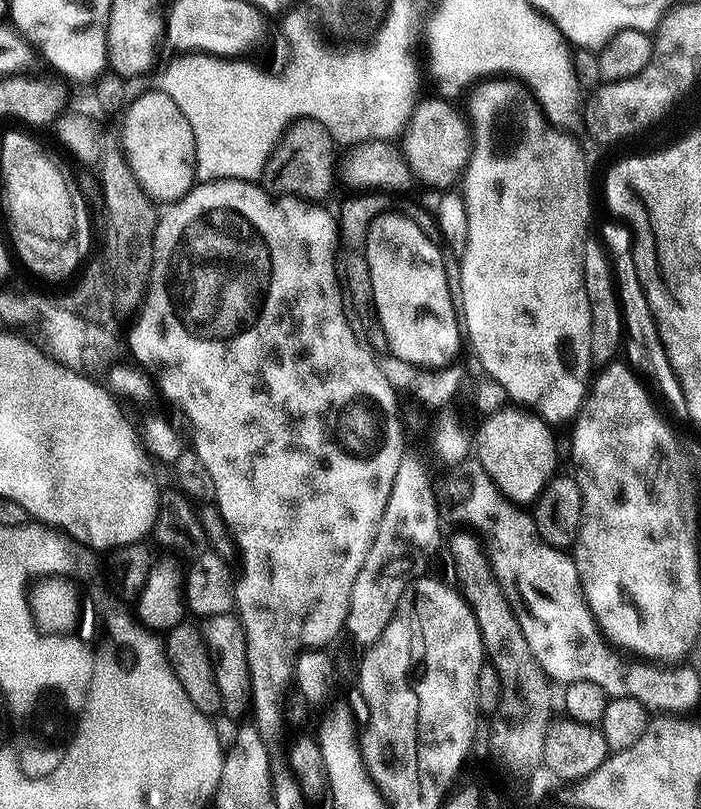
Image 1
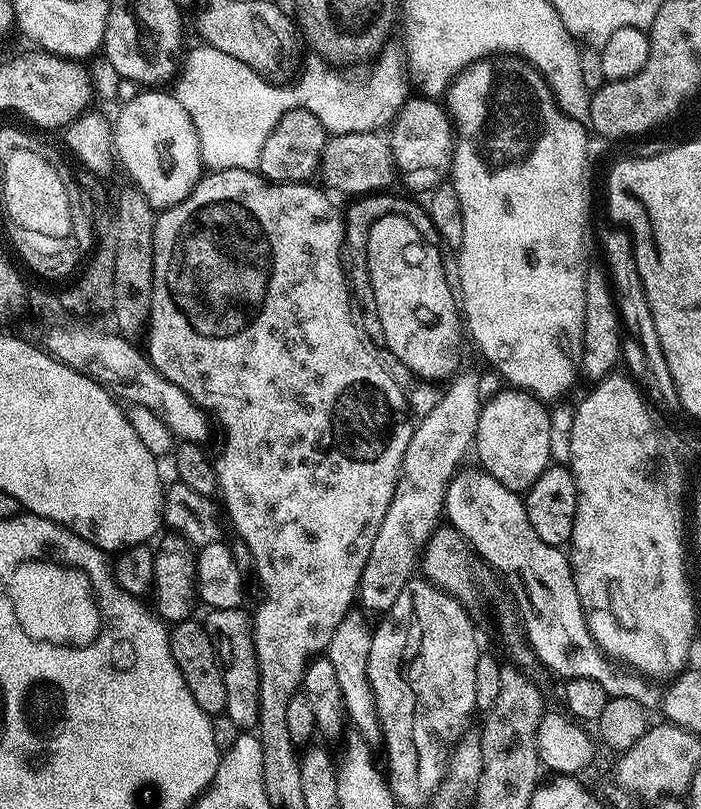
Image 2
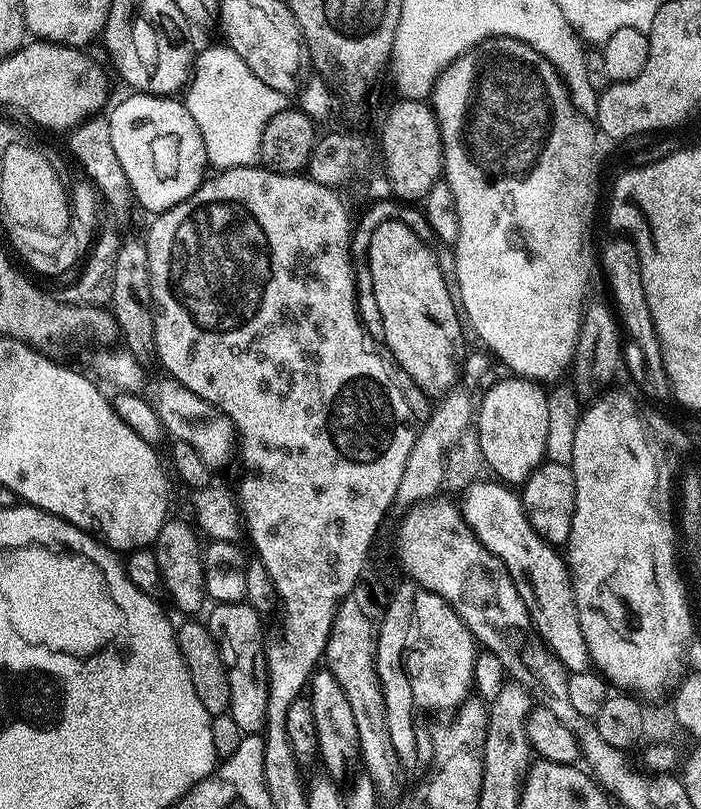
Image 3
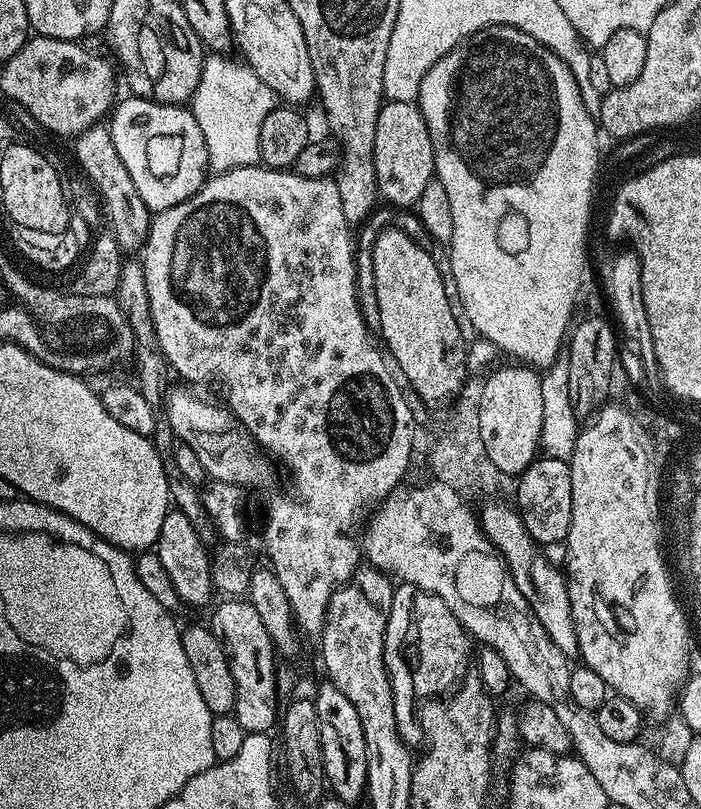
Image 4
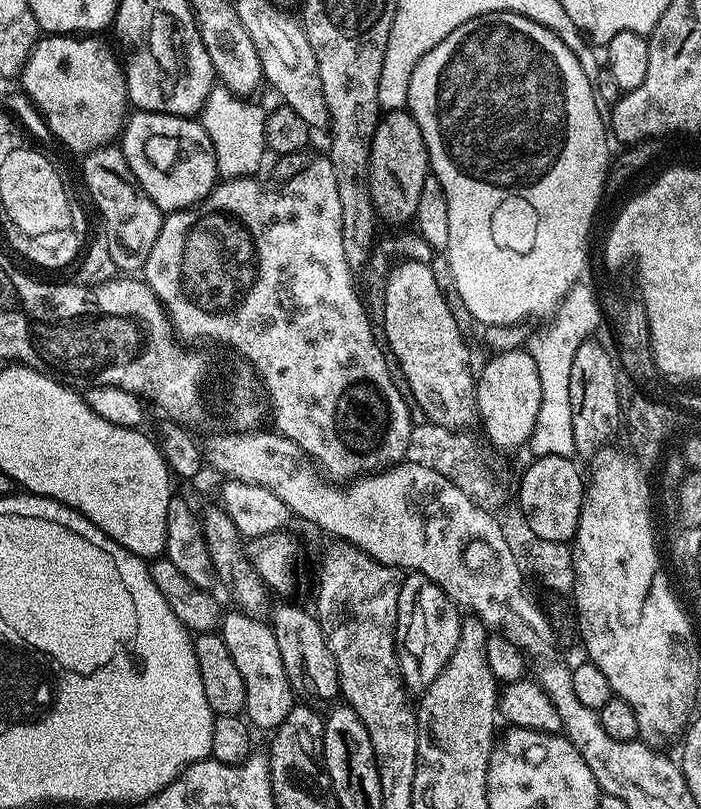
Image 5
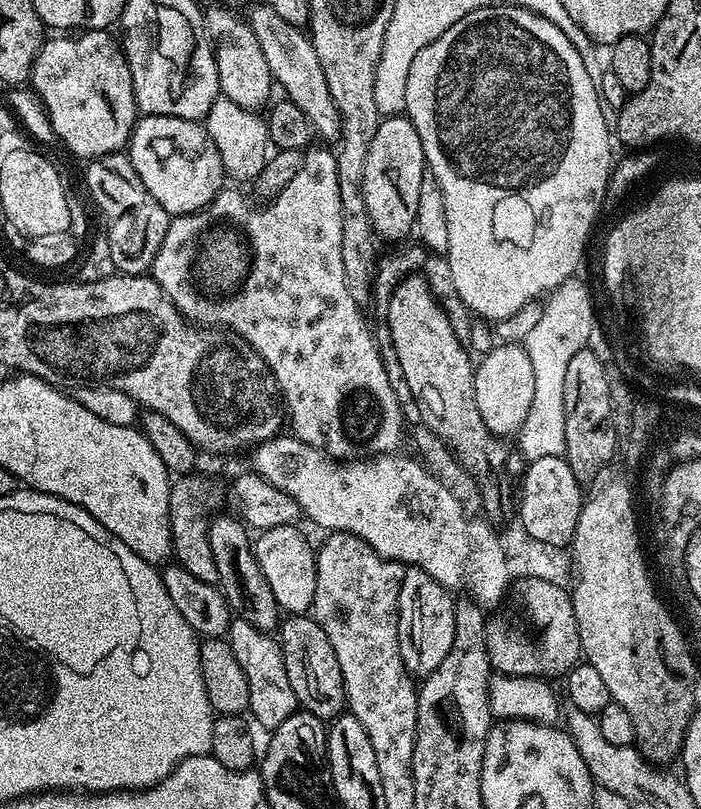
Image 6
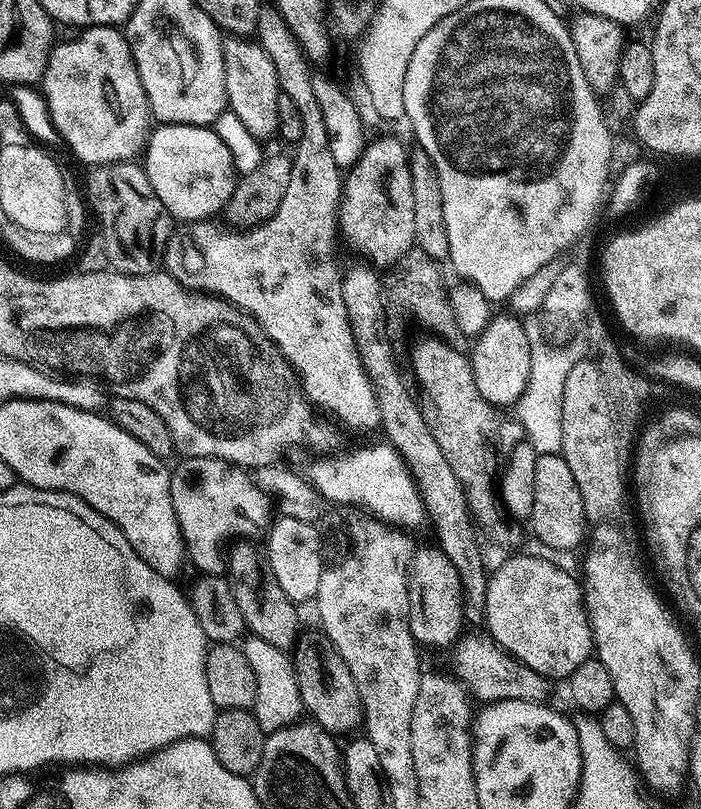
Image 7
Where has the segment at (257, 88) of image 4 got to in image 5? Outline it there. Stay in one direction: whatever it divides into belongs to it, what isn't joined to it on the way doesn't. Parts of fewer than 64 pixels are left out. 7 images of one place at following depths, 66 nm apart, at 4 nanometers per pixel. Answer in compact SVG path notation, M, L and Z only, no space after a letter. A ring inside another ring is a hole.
M227 86L213 87L212 93L208 95L208 101L204 103L202 113L202 123L210 142L214 146L216 155L216 170L224 178L248 178L260 168L260 163L266 157L266 145L264 142L264 118L265 109L260 109L258 105L251 104L250 99L237 94Z

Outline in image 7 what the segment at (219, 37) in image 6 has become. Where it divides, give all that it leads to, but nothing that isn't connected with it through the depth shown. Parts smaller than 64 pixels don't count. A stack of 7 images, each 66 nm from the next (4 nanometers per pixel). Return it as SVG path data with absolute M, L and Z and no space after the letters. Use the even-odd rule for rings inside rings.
M225 35L221 39L222 62L226 74L226 98L228 108L242 118L242 126L258 138L277 135L278 98L282 95L278 74L274 70L274 62L270 62L270 54L262 50L255 39L247 36Z

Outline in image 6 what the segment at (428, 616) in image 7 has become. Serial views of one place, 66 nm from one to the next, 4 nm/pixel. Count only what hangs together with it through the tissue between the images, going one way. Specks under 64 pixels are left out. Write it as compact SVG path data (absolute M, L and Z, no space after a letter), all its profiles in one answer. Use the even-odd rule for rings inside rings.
M408 566L404 569L398 606L400 607L398 610L398 638L404 665L408 667L408 671L412 673L413 677L429 676L440 665L442 658L446 658L446 654L450 654L450 650L453 648L454 618L456 617L456 600L453 593L442 587L426 570ZM422 598L428 598L432 602L432 632L428 636L420 632L420 630L424 630L422 624L426 624L426 622L422 622L418 608L416 608L416 614L412 614L412 604L410 604L410 602L420 602Z

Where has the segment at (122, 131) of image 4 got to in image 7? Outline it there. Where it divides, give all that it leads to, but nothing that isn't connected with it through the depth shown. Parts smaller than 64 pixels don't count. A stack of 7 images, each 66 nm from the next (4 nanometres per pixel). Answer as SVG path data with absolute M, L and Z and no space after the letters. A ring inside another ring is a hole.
M160 124L149 131L146 147L143 149L142 167L150 178L150 186L154 186L154 194L166 206L166 210L180 222L206 220L217 215L216 211L227 209L230 194L234 194L234 186L238 173L232 164L230 152L218 138L215 127L199 128L189 124Z

